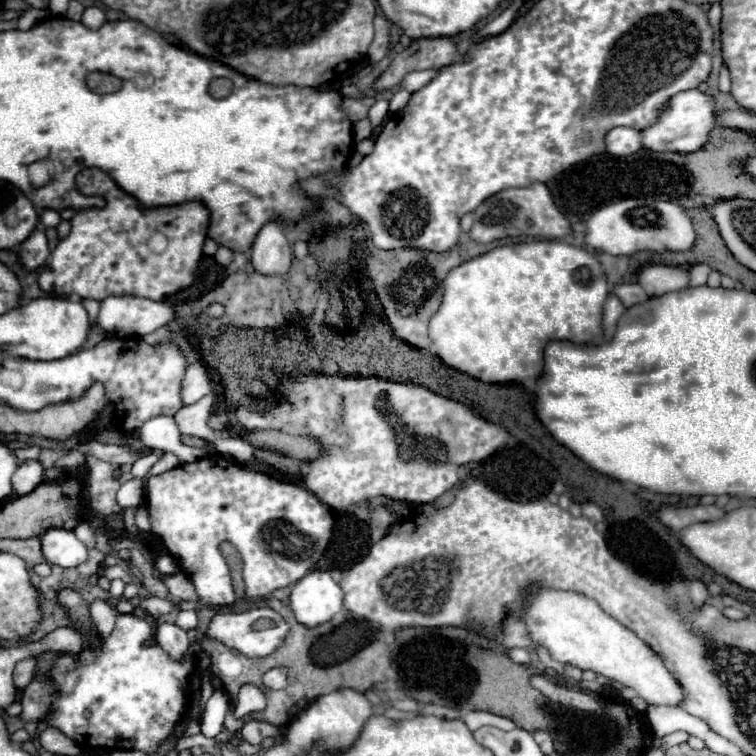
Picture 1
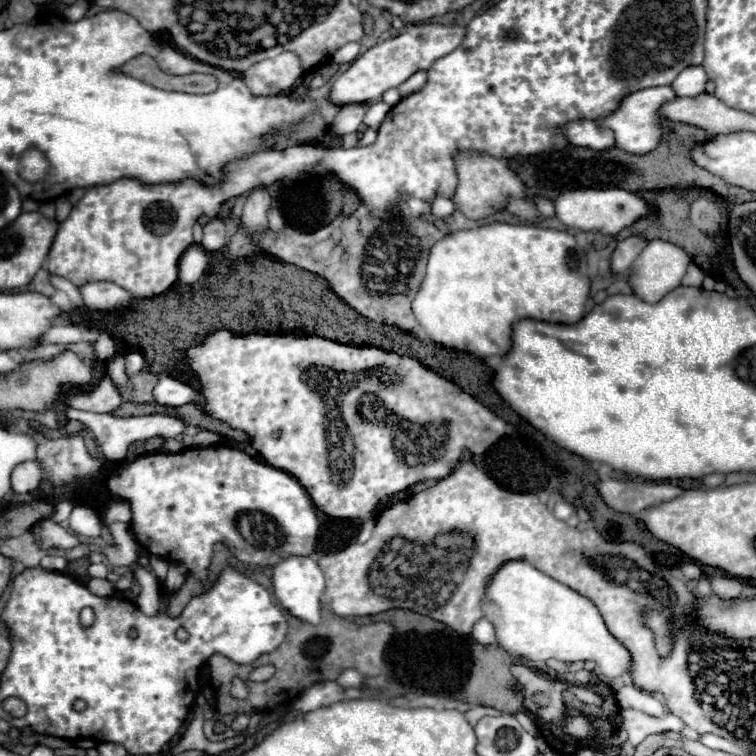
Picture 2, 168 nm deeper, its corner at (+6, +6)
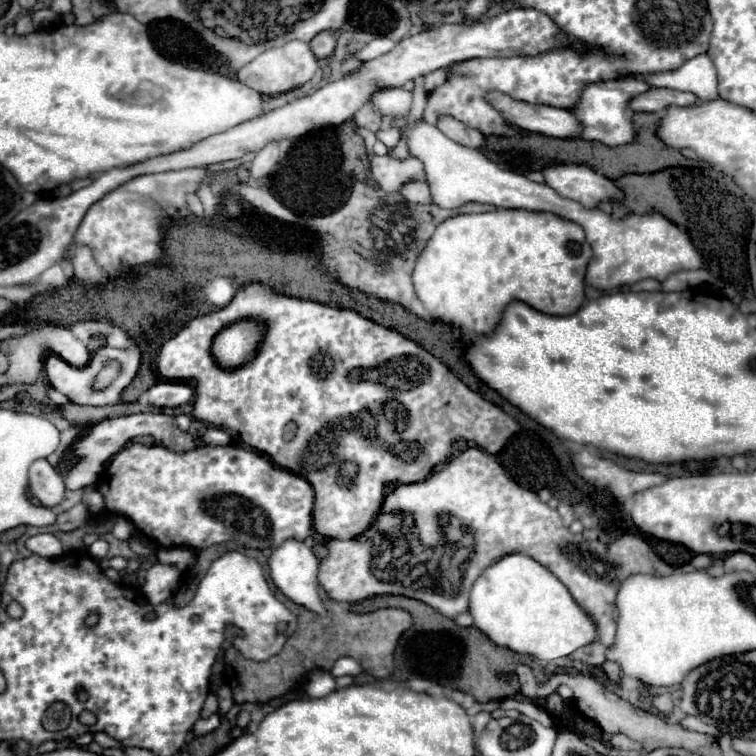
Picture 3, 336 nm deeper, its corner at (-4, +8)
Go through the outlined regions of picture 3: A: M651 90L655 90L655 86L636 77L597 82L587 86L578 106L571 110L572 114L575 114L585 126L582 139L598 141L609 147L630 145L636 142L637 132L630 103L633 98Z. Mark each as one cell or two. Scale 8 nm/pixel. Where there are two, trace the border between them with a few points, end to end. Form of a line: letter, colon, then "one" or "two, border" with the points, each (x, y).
A: one

